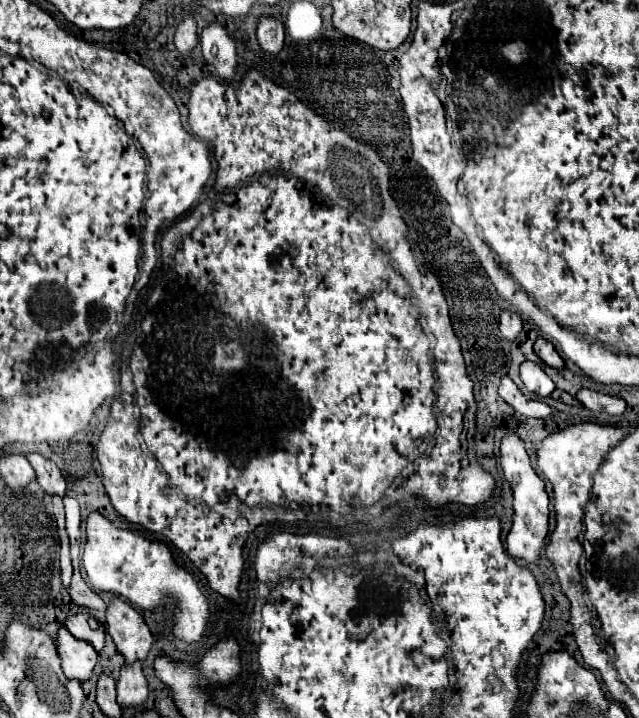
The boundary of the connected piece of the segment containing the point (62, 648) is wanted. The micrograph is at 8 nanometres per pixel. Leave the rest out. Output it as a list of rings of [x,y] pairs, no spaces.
[[[61,628],[57,650],[63,660],[63,672],[67,678],[75,678],[79,682],[85,682],[91,678],[99,662],[99,654],[95,652],[95,648],[91,648],[91,644],[87,644],[85,640],[75,640],[67,632],[67,628]]]

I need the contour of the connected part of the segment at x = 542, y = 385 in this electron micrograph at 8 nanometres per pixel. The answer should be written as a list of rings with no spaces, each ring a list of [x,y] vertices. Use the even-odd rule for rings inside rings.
[[[533,362],[521,364],[521,380],[527,386],[527,390],[537,396],[549,396],[555,390],[553,380]]]

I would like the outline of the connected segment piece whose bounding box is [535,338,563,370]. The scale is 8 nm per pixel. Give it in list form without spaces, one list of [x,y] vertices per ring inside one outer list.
[[[537,338],[537,342],[535,342],[535,354],[537,354],[545,364],[549,364],[551,368],[557,368],[557,370],[563,368],[563,358],[557,354],[555,346],[549,344],[545,338]]]

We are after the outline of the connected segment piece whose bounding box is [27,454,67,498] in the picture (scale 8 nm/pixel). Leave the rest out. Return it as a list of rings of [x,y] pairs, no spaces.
[[[27,454],[27,460],[31,462],[35,474],[37,474],[37,482],[39,486],[51,494],[51,496],[65,496],[67,490],[67,482],[61,474],[61,470],[57,468],[55,462],[51,462],[49,458],[41,456],[41,454]]]

